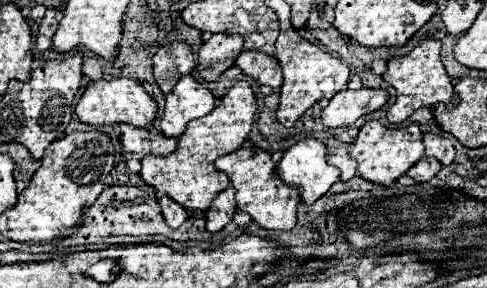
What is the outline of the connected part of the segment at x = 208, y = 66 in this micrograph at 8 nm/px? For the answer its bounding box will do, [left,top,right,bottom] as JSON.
[198,33,244,81]

